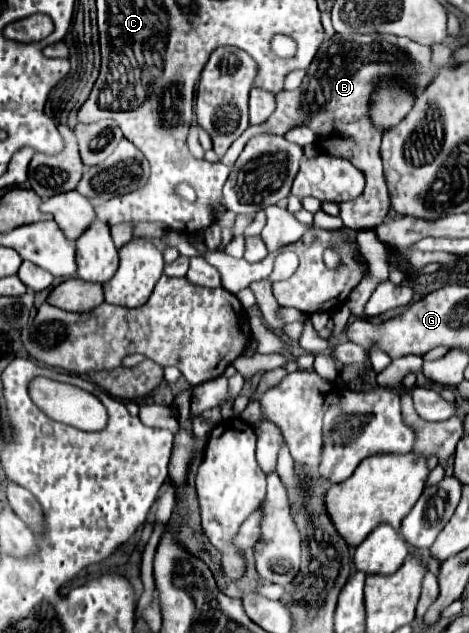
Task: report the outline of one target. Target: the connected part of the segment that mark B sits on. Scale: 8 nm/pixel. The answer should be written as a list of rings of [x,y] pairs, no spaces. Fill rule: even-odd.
[[[359,34],[353,38],[335,36],[331,40],[325,40],[315,60],[311,62],[299,90],[279,92],[275,100],[277,108],[267,118],[267,122],[259,126],[249,126],[249,130],[245,130],[231,144],[221,162],[231,168],[245,147],[245,142],[259,132],[285,134],[295,126],[309,126],[319,134],[317,140],[319,150],[351,160],[365,174],[367,186],[363,194],[353,202],[339,204],[341,206],[339,216],[347,228],[371,230],[379,226],[389,212],[389,194],[379,158],[383,130],[381,126],[373,124],[369,112],[373,104],[373,92],[379,88],[379,82],[385,76],[391,80],[399,80],[407,92],[419,96],[435,80],[437,74],[439,66],[431,58],[431,48],[421,46],[409,38],[399,38],[393,34]]]

